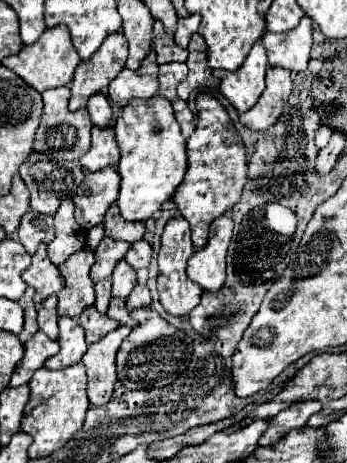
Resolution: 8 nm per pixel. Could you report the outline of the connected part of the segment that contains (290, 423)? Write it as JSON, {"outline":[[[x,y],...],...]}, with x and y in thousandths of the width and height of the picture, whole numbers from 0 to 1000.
{"outline":[[[862,866],[862,870],[839,870],[821,888],[810,888],[804,896],[793,896],[781,905],[781,918],[775,918],[769,935],[758,935],[758,944],[746,948],[746,957],[752,961],[798,957],[804,948],[816,948],[816,940],[827,940],[827,931],[879,922],[885,918],[885,905],[902,892],[919,892],[925,879],[931,879],[931,870],[919,870],[919,866]]]}

